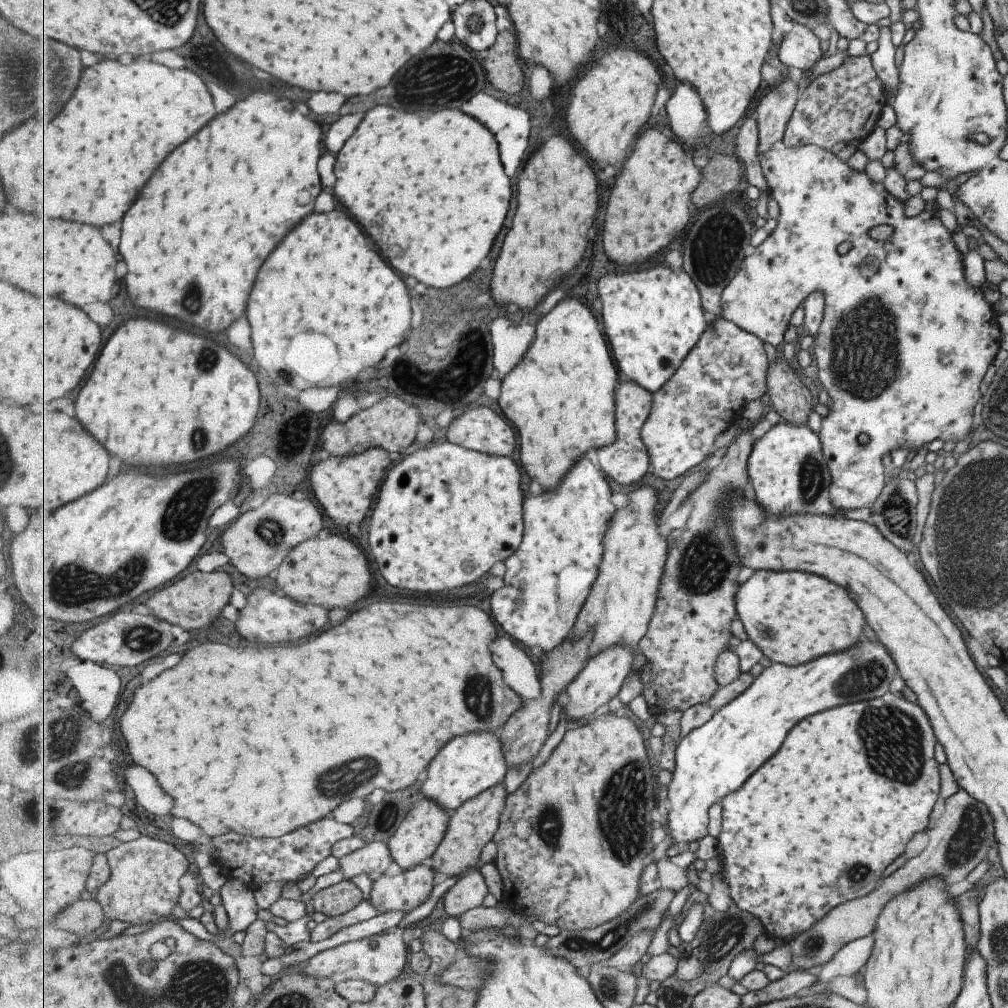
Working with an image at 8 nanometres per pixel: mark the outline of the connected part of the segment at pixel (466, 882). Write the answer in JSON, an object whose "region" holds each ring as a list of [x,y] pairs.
{"region":[[[478,869],[471,870],[461,877],[444,894],[444,910],[448,916],[459,916],[468,910],[481,907],[489,894],[487,882]]]}

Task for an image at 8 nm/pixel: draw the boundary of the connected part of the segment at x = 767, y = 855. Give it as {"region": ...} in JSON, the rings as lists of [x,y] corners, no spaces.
{"region":[[[889,691],[880,697],[859,702],[859,704],[821,711],[813,718],[805,718],[805,722],[799,722],[789,732],[785,746],[765,766],[761,766],[761,770],[757,770],[757,774],[753,774],[753,778],[749,778],[736,793],[730,794],[721,802],[723,825],[717,838],[717,854],[723,868],[721,874],[728,882],[734,902],[744,911],[758,916],[765,926],[766,934],[775,939],[790,942],[801,931],[810,929],[816,920],[824,917],[825,913],[831,912],[837,905],[864,897],[871,892],[881,872],[899,854],[903,854],[905,844],[917,832],[924,832],[929,824],[928,816],[939,792],[939,776],[937,776],[937,762],[933,760],[933,746],[935,746],[935,736],[929,728],[929,722],[923,710],[917,704],[911,704],[903,699],[901,694],[893,694]]]}

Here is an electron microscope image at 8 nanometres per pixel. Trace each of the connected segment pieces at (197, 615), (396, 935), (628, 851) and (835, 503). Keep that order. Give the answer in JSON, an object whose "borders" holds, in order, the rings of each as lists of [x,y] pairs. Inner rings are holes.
{"borders":[[[[197,570],[175,581],[171,586],[157,590],[145,604],[161,620],[178,625],[186,630],[199,630],[199,628],[205,628],[205,626],[219,620],[219,616],[222,616],[225,608],[232,602],[233,591],[233,580],[231,580],[231,576],[227,572],[215,571],[207,574],[205,571]]],[[[390,928],[377,936],[373,935],[360,941],[351,941],[324,950],[304,963],[302,970],[305,975],[308,974],[311,979],[317,981],[329,979],[338,985],[340,982],[357,979],[380,987],[403,974],[403,970],[409,962],[409,948],[407,946],[409,945],[405,944],[405,940],[403,940],[403,929]]],[[[619,711],[614,714],[605,714],[598,716],[595,721],[589,722],[588,725],[578,727],[574,730],[565,732],[563,740],[553,750],[551,756],[537,770],[530,773],[523,784],[517,790],[508,796],[508,804],[502,814],[499,828],[494,838],[494,844],[497,846],[497,856],[495,866],[498,868],[503,880],[502,901],[510,908],[511,911],[523,913],[527,918],[537,916],[545,925],[556,924],[560,930],[574,931],[577,929],[594,929],[606,922],[624,913],[632,904],[641,896],[640,884],[641,875],[646,869],[649,854],[651,854],[651,834],[653,834],[654,822],[651,818],[651,812],[657,804],[655,800],[655,790],[657,793],[660,787],[657,778],[653,778],[655,772],[651,770],[651,760],[647,754],[647,746],[643,740],[641,730],[637,724],[628,717],[625,711]]],[[[784,141],[778,142],[775,148],[763,155],[762,169],[768,180],[769,195],[774,198],[780,208],[780,214],[776,219],[778,225],[770,236],[761,243],[756,251],[746,258],[745,266],[724,290],[722,316],[728,321],[737,323],[743,330],[757,335],[763,342],[780,347],[784,344],[784,336],[787,332],[789,320],[795,314],[795,310],[802,306],[805,297],[813,291],[819,291],[824,296],[824,309],[822,319],[814,336],[815,366],[817,366],[817,378],[824,390],[829,395],[830,402],[827,405],[828,413],[821,419],[821,426],[817,433],[822,450],[822,455],[830,474],[828,484],[828,497],[831,506],[839,513],[854,511],[869,507],[881,492],[885,483],[885,471],[881,466],[881,456],[897,448],[919,449],[923,444],[931,440],[954,440],[955,443],[965,438],[965,434],[971,428],[971,416],[973,406],[980,400],[979,382],[988,365],[992,364],[993,357],[1000,348],[999,327],[994,316],[991,304],[983,300],[981,286],[970,288],[964,280],[959,254],[951,241],[951,235],[941,225],[936,214],[921,211],[917,216],[909,217],[903,213],[903,202],[891,196],[881,184],[873,184],[865,173],[850,169],[846,162],[842,162],[831,151],[823,150],[815,145],[801,145],[799,147],[787,146]],[[879,224],[889,224],[892,228],[891,236],[886,240],[875,240],[867,236],[867,230]],[[839,244],[849,244],[845,254],[837,252]],[[859,436],[865,444],[859,445]]]]}

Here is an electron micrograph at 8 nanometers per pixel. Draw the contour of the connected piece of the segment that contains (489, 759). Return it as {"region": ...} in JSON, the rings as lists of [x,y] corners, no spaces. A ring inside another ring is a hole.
{"region":[[[489,731],[471,733],[449,742],[449,746],[445,746],[445,752],[442,751],[428,766],[422,793],[424,798],[435,801],[453,814],[481,793],[502,783],[507,770],[508,762],[498,735]]]}

